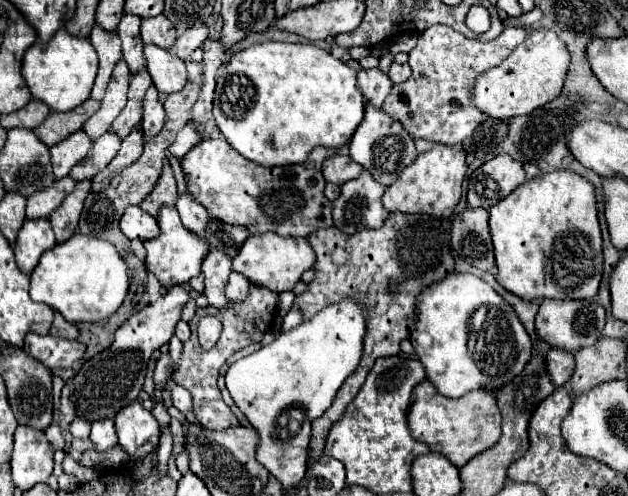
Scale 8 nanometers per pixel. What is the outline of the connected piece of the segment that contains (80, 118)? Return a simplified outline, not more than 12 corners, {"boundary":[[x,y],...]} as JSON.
{"boundary":[[87,99],[67,113],[49,113],[33,133],[47,147],[57,145],[97,111]]}

